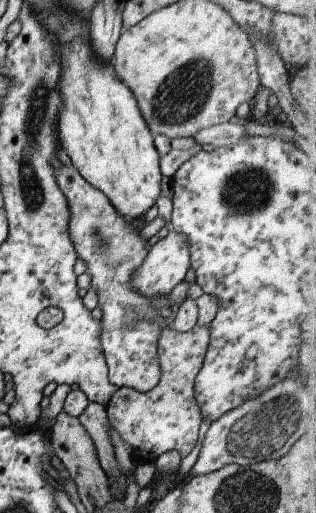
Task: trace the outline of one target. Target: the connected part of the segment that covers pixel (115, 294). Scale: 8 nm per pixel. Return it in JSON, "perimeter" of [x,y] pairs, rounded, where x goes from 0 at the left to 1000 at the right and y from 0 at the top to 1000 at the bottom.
{"perimeter":[[[193,322],[174,329],[180,361],[218,400],[225,427],[218,456],[237,478],[244,503],[269,509],[272,532],[288,536],[288,558],[313,579],[313,602],[326,606],[320,622],[320,678],[342,717],[345,745],[367,756],[402,754],[465,764],[484,758],[509,739],[500,704],[500,667],[506,634],[478,620],[497,612],[468,596],[528,596],[519,579],[503,585],[465,585],[415,559],[415,540],[427,524],[465,501],[475,489],[440,446],[415,439],[411,429],[383,423],[307,368],[282,361],[231,322]]]}

